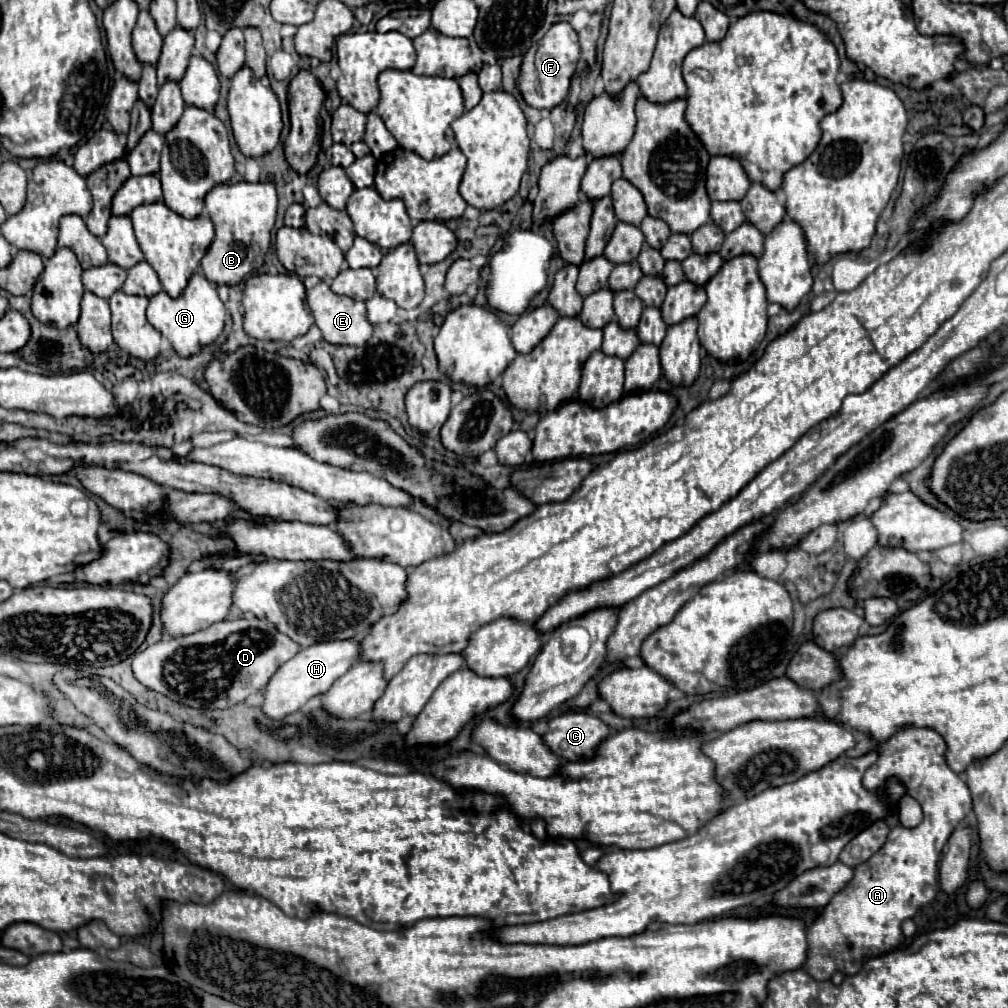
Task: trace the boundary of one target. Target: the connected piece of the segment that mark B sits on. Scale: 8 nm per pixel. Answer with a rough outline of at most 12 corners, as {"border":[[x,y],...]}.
{"border":[[218,184],[206,194],[216,236],[200,266],[214,284],[260,270],[276,188]]}

